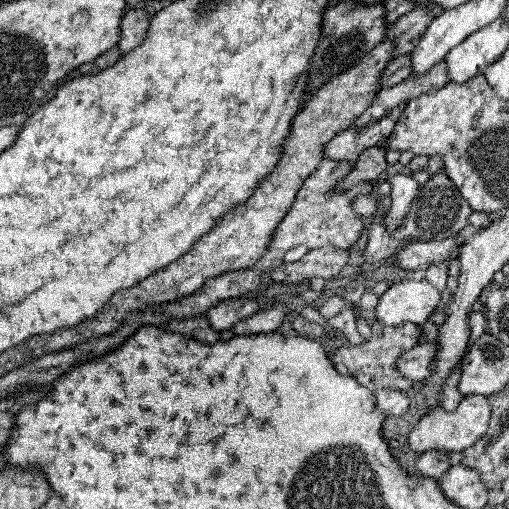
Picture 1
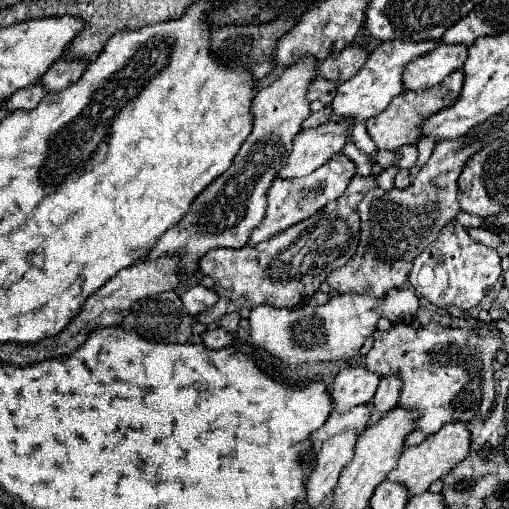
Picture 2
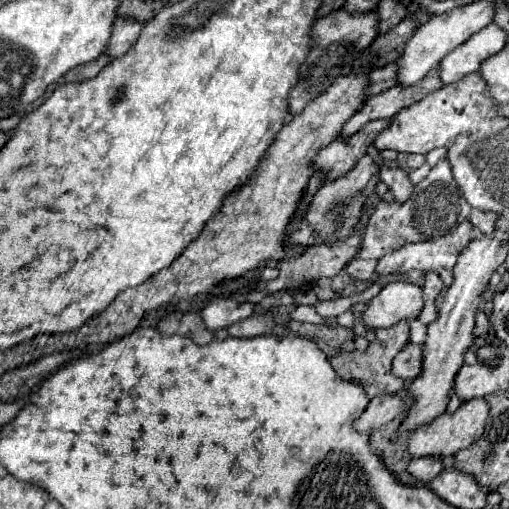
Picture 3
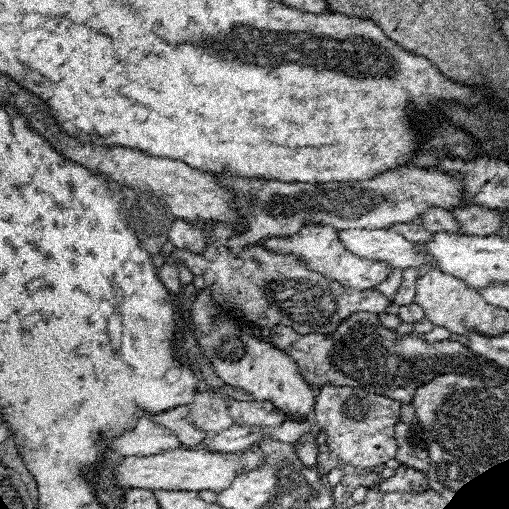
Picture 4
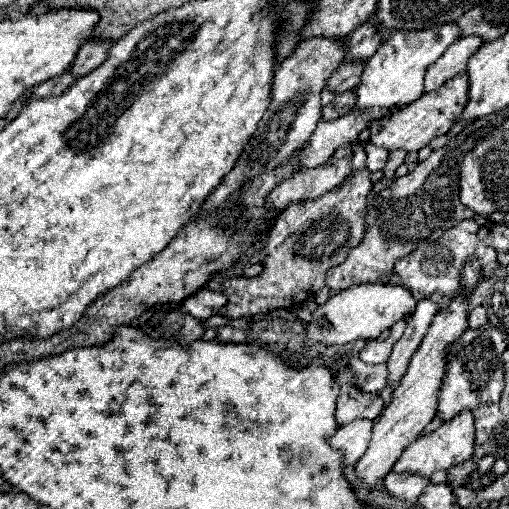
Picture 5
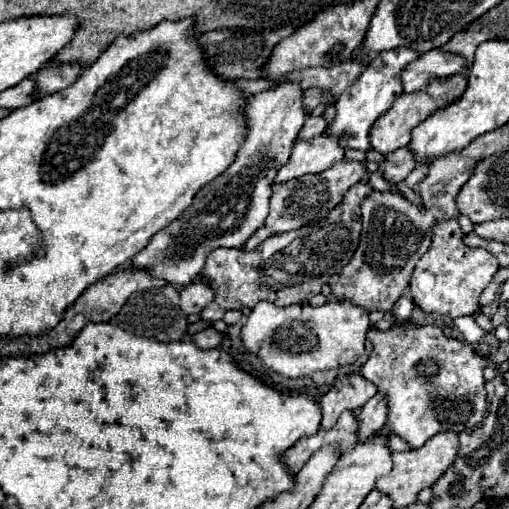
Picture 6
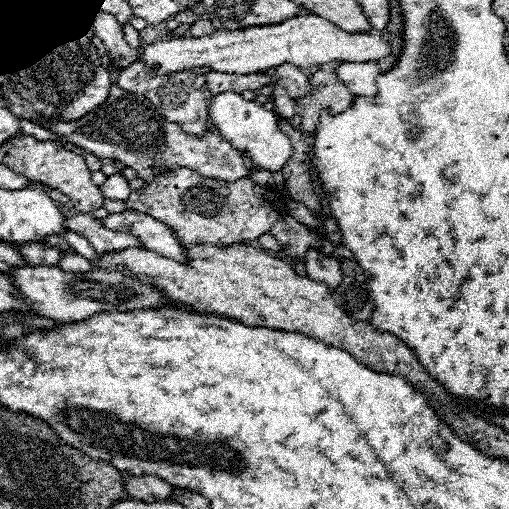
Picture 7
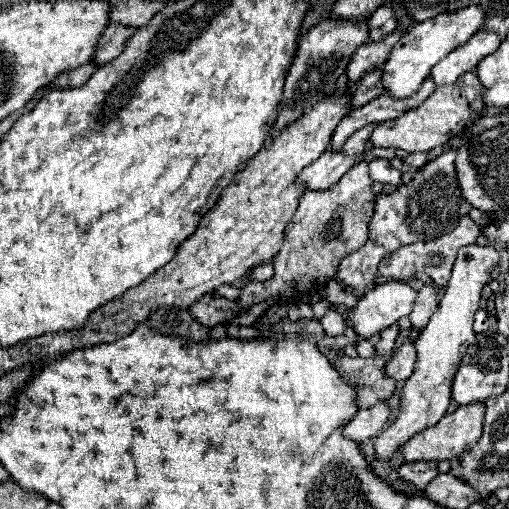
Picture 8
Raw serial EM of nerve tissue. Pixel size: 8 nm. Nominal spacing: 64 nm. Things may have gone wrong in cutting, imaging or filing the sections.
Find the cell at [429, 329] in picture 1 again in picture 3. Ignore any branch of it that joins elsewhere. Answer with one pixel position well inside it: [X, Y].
[418, 330]

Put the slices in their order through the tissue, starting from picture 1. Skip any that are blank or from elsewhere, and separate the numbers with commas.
1, 3, 8, 7, 5, 4, 2, 6

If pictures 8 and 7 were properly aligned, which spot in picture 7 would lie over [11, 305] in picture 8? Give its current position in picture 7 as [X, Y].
[416, 444]

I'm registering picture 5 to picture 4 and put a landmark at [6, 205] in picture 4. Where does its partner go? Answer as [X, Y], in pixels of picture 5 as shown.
[71, 429]

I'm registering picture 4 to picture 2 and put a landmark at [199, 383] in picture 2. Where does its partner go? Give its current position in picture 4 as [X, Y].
[117, 283]

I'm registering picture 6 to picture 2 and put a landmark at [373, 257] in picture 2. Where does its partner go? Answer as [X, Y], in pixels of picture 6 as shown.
[373, 261]

